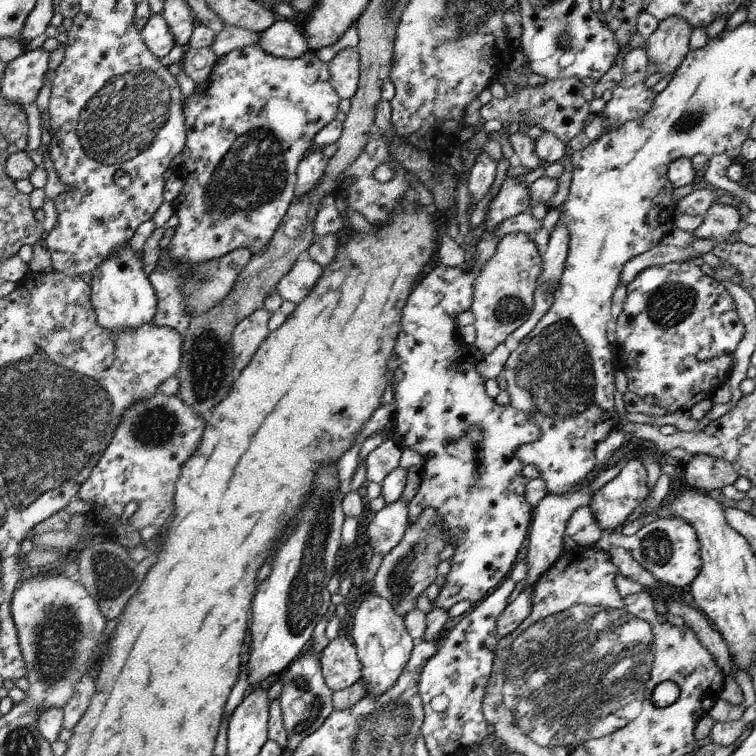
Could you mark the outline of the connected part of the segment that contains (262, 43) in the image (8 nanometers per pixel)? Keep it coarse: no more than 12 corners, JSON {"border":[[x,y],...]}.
{"border":[[284,19],[262,32],[258,46],[294,59],[308,52],[300,28]]}

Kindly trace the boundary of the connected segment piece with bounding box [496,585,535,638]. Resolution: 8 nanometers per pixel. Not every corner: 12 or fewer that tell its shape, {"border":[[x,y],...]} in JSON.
{"border":[[534,585],[526,586],[498,616],[500,638],[533,611]]}

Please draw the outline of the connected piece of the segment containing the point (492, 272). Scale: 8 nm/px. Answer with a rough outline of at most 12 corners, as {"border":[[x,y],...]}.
{"border":[[510,233],[474,282],[473,345],[485,355],[534,306],[542,258]]}

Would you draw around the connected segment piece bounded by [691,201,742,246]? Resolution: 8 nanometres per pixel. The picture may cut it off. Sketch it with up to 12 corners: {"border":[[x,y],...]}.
{"border":[[714,201],[691,235],[722,246],[741,221],[735,206]]}

